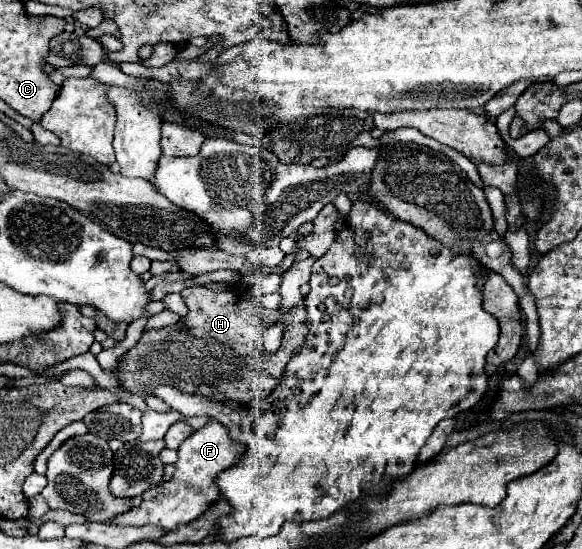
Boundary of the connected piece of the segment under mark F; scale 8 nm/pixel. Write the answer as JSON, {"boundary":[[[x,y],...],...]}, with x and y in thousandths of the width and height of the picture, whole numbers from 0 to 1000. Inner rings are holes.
{"boundary":[[[359,765],[349,780],[328,787],[328,794],[311,805],[308,838],[301,842],[301,863],[287,882],[280,882],[284,893],[270,907],[246,914],[239,922],[239,929],[232,925],[215,936],[204,936],[191,951],[198,958],[273,958],[284,969],[294,969],[294,965],[335,947],[376,903],[369,867],[376,860],[397,852],[414,834],[418,820],[421,816],[414,809],[407,809],[393,798],[393,787],[383,772],[376,772],[373,765]]]}

